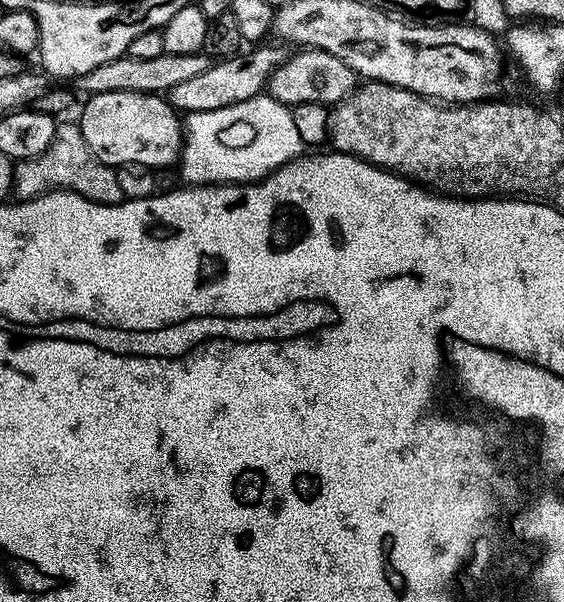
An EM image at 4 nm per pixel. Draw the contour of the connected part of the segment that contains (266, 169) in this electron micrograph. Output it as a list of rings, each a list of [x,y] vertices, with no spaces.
[[[261,94],[234,106],[222,106],[222,110],[190,112],[186,116],[184,146],[178,161],[178,169],[192,186],[201,184],[255,184],[268,176],[276,168],[289,164],[305,151],[306,145],[298,138],[294,127],[292,108],[273,99],[269,94]]]

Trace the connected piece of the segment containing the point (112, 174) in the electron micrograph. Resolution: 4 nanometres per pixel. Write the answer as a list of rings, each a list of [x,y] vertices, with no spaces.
[[[61,123],[56,129],[54,142],[36,160],[21,160],[12,170],[11,195],[17,201],[32,200],[45,192],[63,190],[76,192],[82,198],[93,200],[99,204],[120,204],[126,199],[124,184],[115,167],[104,164],[86,146],[86,138],[82,138],[79,123]]]

